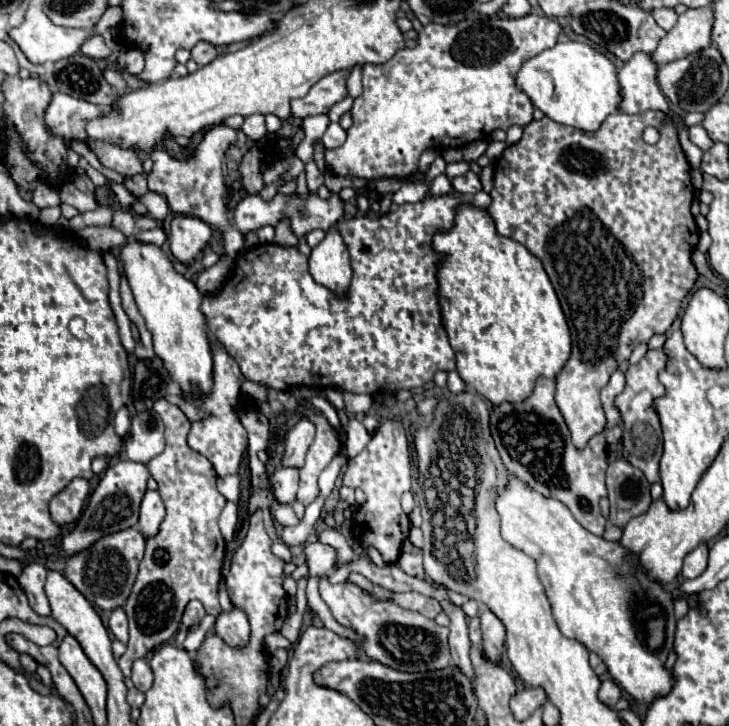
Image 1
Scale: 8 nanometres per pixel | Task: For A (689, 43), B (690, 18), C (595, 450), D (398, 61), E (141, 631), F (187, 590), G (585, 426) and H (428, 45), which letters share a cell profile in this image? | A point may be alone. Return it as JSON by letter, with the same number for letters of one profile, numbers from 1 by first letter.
{"A":1,"B":1,"C":2,"D":3,"E":4,"F":4,"G":5,"H":3}

